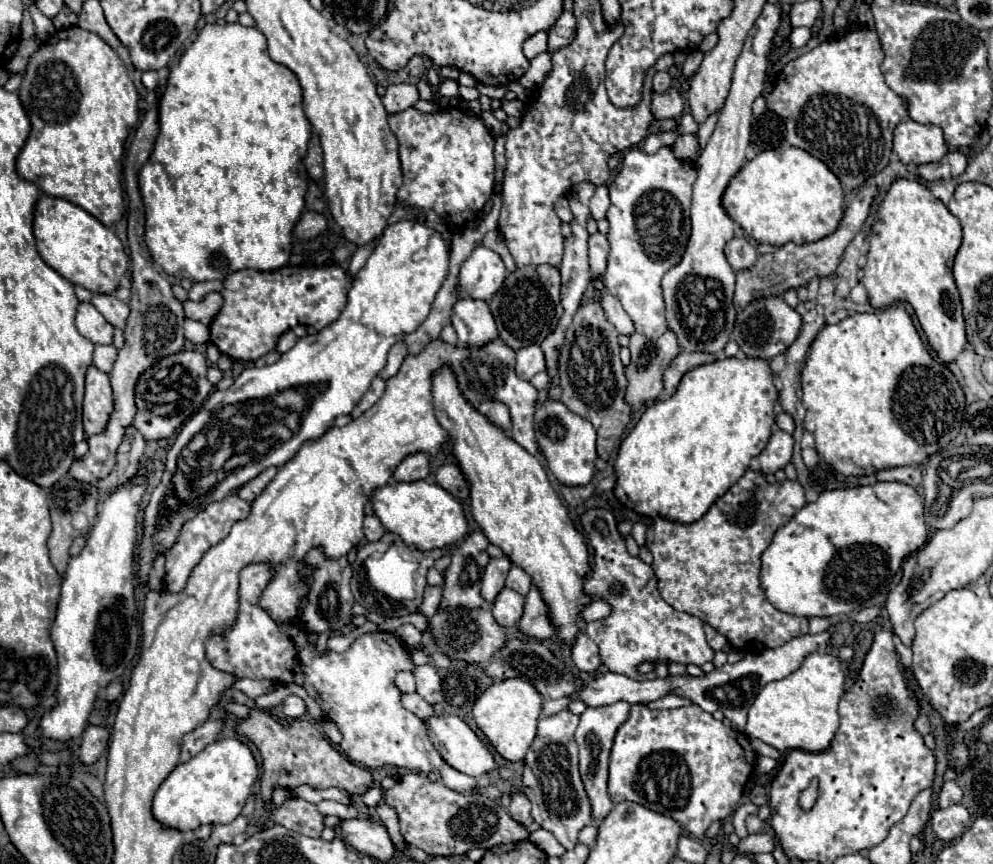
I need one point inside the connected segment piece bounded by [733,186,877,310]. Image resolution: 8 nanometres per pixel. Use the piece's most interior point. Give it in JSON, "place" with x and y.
{"place":[791,266]}

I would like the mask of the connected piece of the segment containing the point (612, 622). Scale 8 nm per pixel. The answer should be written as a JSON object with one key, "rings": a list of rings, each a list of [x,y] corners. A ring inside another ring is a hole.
{"rings":[[[591,508],[581,516],[581,524],[583,524],[583,530],[587,532],[587,538],[595,556],[593,568],[583,580],[583,592],[597,596],[611,606],[611,612],[607,618],[585,624],[585,632],[599,646],[599,656],[601,656],[601,662],[607,666],[607,670],[625,674],[635,680],[647,680],[647,678],[667,676],[669,662],[679,662],[679,664],[693,662],[701,666],[713,660],[715,652],[705,640],[703,620],[685,612],[677,612],[675,616],[675,610],[657,592],[657,578],[651,566],[627,552],[625,540],[617,530],[615,516],[605,508]],[[595,518],[603,518],[609,524],[611,534],[607,538],[603,538],[593,528]],[[613,582],[621,582],[625,586],[625,592],[615,594],[611,590]],[[641,662],[651,662],[653,670],[649,674],[639,674],[637,666]]]}

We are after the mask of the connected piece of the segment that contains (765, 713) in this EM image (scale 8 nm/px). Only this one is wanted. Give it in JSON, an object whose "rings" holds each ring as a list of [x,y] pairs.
{"rings":[[[811,652],[811,656],[807,656],[795,672],[781,680],[769,682],[755,696],[755,702],[747,714],[745,734],[777,748],[779,752],[795,748],[807,752],[825,750],[839,728],[837,704],[843,696],[843,682],[845,676],[837,656]]]}

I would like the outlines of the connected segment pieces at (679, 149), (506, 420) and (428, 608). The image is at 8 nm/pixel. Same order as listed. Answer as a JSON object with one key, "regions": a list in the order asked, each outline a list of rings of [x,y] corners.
{"regions":[[[[681,134],[673,144],[673,152],[681,160],[697,160],[697,156],[699,156],[699,136],[697,134]]],[[[485,400],[481,402],[479,406],[479,412],[485,414],[493,424],[497,424],[499,428],[503,430],[509,430],[511,428],[511,418],[509,418],[509,410],[503,402],[497,402],[497,400]]],[[[427,586],[425,588],[425,596],[423,596],[423,604],[419,606],[419,614],[423,614],[427,618],[427,622],[431,622],[431,616],[439,608],[441,590],[443,590],[443,586]]]]}

